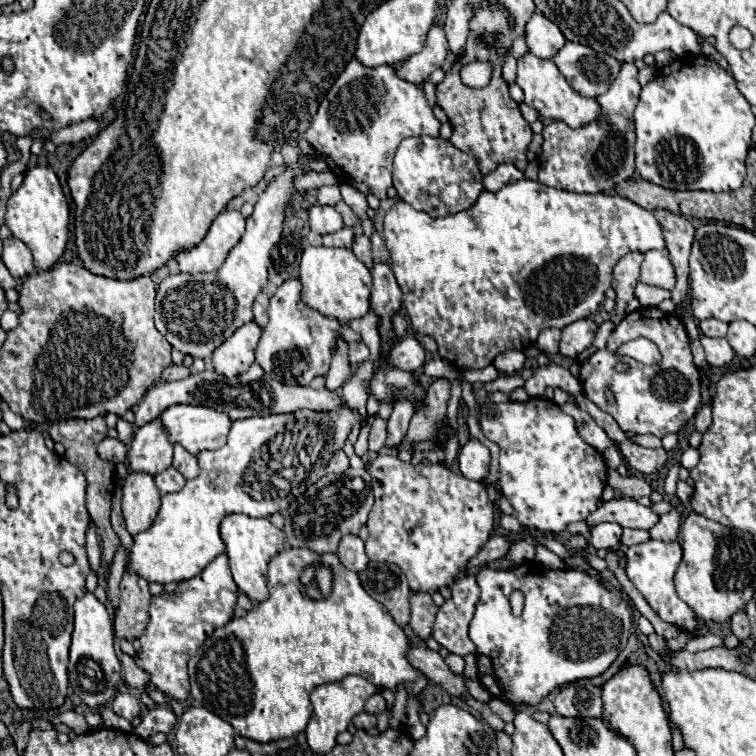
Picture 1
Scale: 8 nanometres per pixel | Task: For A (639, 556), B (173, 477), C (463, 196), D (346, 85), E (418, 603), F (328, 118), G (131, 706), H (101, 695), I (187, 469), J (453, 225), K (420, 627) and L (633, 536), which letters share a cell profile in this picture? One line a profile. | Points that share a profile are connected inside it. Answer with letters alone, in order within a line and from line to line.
A
B
C
D F
E K
G
H
I
J
L

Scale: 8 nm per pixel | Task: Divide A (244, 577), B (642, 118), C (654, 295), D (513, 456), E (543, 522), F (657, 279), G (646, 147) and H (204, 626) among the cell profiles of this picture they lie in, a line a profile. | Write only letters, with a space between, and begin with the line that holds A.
A
B G
C
D E
F
H

